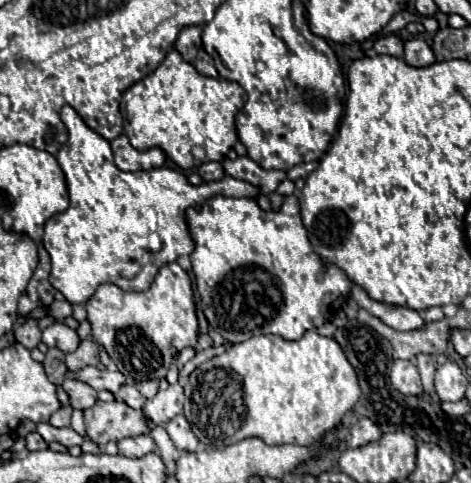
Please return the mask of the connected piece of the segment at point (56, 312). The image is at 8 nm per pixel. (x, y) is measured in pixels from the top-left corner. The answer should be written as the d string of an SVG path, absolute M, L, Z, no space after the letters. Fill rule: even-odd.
M68 300L52 302L52 306L50 306L50 316L54 316L56 320L64 320L66 316L72 316L72 304L70 304Z

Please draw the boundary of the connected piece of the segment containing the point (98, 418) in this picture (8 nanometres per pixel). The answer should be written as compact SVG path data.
M96 400L92 408L84 410L84 422L88 438L100 444L100 448L104 448L112 440L118 442L128 436L150 434L148 420L142 410L130 408L124 400Z

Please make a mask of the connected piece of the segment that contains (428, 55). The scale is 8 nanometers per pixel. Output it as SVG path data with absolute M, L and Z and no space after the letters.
M412 38L404 44L404 60L410 66L430 66L436 62L432 46L422 38Z

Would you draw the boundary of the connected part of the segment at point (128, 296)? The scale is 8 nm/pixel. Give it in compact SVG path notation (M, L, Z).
M176 262L164 264L146 292L124 292L114 284L100 284L94 296L86 302L86 312L88 322L92 326L92 338L106 348L108 356L114 360L114 364L124 376L132 376L136 380L162 378L170 366L172 356L186 346L196 346L198 340L198 320L194 312L192 282Z

